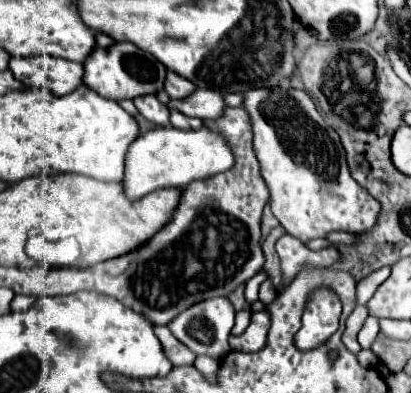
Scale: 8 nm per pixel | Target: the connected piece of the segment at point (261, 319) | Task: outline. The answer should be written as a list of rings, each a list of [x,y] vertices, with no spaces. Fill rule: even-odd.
[[[253,312],[249,328],[241,336],[230,336],[230,347],[245,353],[257,352],[266,344],[267,330],[269,330],[269,314]]]

